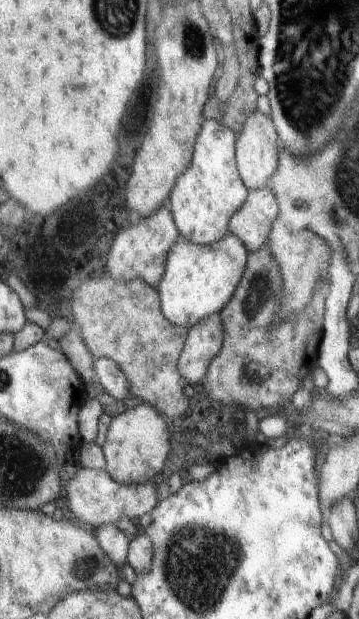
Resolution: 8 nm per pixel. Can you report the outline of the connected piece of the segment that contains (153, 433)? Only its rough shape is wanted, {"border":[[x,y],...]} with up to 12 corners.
{"border":[[147,404],[115,415],[102,446],[123,485],[169,462],[166,418]]}

